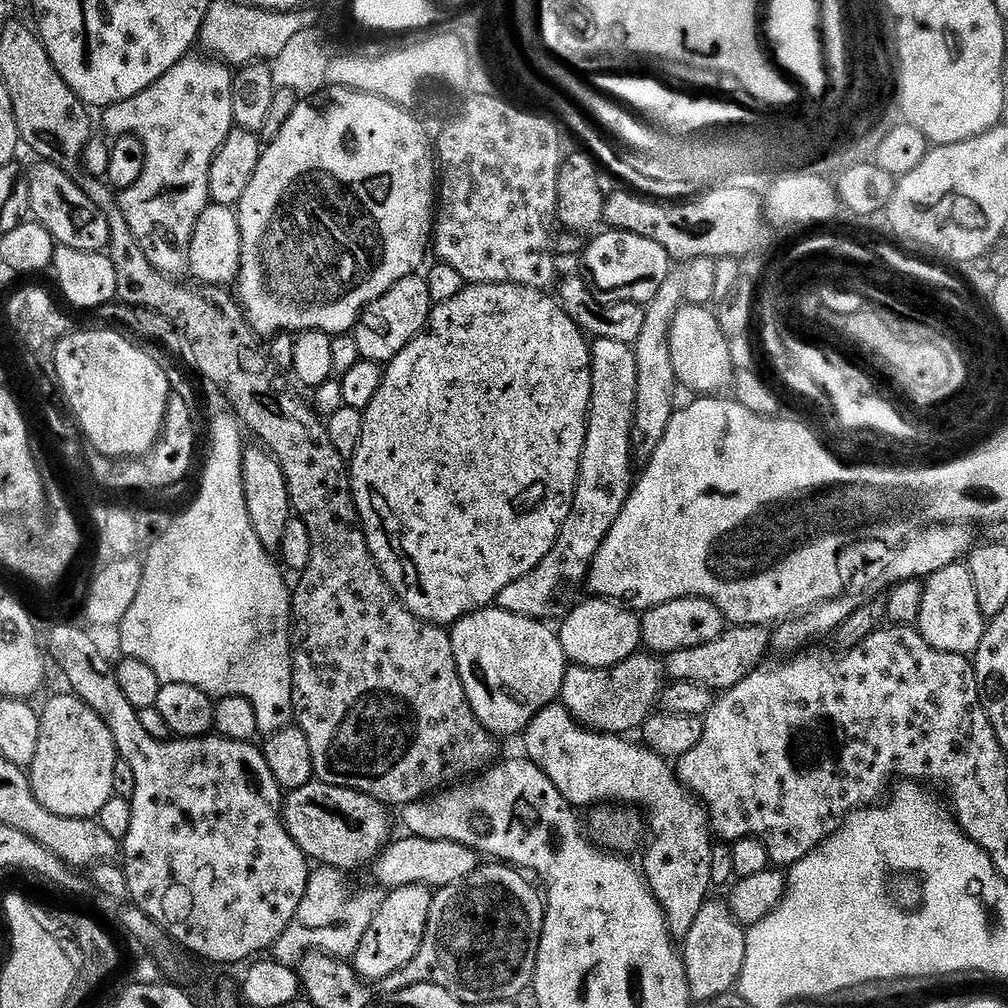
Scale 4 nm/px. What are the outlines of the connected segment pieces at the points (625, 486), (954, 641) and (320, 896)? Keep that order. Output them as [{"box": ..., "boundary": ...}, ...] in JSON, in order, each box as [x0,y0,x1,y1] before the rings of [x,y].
[{"box":[498,338,636,618],"boundary":[[[596,338],[591,341],[590,351],[592,354],[592,397],[590,398],[590,402],[588,403],[588,429],[586,430],[586,438],[584,439],[584,449],[582,450],[582,454],[580,455],[580,475],[578,477],[578,483],[576,485],[576,490],[574,493],[574,508],[576,504],[576,508],[578,511],[584,515],[584,520],[580,520],[576,524],[576,528],[572,528],[563,533],[557,539],[556,543],[552,546],[552,551],[548,553],[547,556],[544,557],[543,560],[540,561],[539,564],[536,565],[535,568],[532,569],[531,572],[514,579],[505,586],[500,592],[498,597],[499,607],[505,608],[508,612],[513,612],[514,614],[518,614],[519,616],[530,616],[533,618],[543,617],[545,614],[544,611],[547,610],[548,607],[551,606],[552,603],[556,600],[556,595],[559,594],[560,591],[563,590],[564,587],[567,586],[571,580],[580,580],[583,581],[585,576],[587,575],[587,571],[590,567],[590,563],[592,557],[595,555],[595,551],[600,546],[600,541],[604,538],[604,533],[608,531],[608,527],[612,525],[612,521],[616,519],[616,516],[620,512],[620,507],[623,506],[625,500],[628,498],[628,494],[630,491],[630,485],[634,480],[634,472],[632,476],[632,436],[630,432],[633,431],[633,403],[635,398],[635,390],[636,390],[636,370],[635,370],[635,356],[633,353],[633,349],[629,347],[629,345],[623,344],[620,340],[605,340],[603,338]]]},{"box":[918,562,986,653],"boundary":[[[964,562],[945,564],[937,568],[923,581],[918,617],[918,631],[930,646],[939,652],[975,653],[984,637],[986,627],[985,613],[976,605],[974,582],[968,573],[968,565]]]},{"box":[274,866,370,965],"boundary":[[[322,866],[311,871],[308,888],[305,895],[299,897],[296,915],[299,919],[292,919],[282,929],[274,945],[275,957],[286,965],[295,965],[305,950],[326,952],[331,956],[348,958],[354,953],[355,943],[369,925],[370,912],[362,897],[353,896],[351,888],[346,884],[339,869]]]}]

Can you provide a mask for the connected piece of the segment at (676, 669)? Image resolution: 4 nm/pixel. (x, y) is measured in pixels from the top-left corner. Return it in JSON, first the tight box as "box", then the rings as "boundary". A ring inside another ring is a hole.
{"box":[662,625,768,687],"boundary":[[[731,625],[726,634],[709,644],[678,648],[667,653],[662,660],[663,671],[667,675],[669,672],[672,680],[694,680],[705,686],[712,686],[715,680],[728,680],[729,687],[737,685],[763,661],[762,656],[768,646],[768,634],[765,630],[763,625]]]}

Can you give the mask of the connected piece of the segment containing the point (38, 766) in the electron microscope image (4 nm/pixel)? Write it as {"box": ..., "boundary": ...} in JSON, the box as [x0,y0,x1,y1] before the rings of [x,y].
{"box":[30,694,118,820],"boundary":[[[65,694],[65,696],[52,696],[44,704],[44,712],[39,713],[39,736],[36,739],[36,748],[33,751],[30,763],[30,779],[32,781],[32,792],[36,796],[42,806],[46,806],[46,810],[50,810],[50,814],[58,814],[59,816],[66,816],[68,818],[82,818],[87,820],[95,817],[100,811],[100,805],[104,803],[105,793],[100,793],[103,788],[106,788],[106,782],[112,779],[112,768],[115,767],[118,753],[116,751],[116,743],[110,734],[110,730],[106,726],[106,722],[102,718],[98,718],[98,714],[94,710],[90,710],[90,706],[86,706],[76,696]]]}

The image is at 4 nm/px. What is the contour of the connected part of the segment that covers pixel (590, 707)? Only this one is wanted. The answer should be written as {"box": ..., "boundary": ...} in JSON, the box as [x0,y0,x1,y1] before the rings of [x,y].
{"box":[558,654,662,734],"boundary":[[[637,654],[609,668],[585,668],[572,666],[565,671],[564,681],[558,693],[568,713],[585,728],[609,734],[620,734],[631,724],[643,725],[649,715],[650,698],[661,689],[662,668],[652,654]]]}

